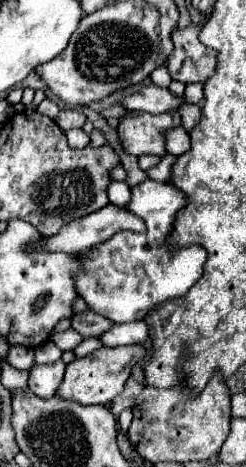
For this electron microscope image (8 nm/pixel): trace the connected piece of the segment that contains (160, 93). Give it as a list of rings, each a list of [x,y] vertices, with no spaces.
[[[146,86],[142,92],[132,94],[122,100],[122,106],[126,106],[132,112],[150,112],[150,114],[164,114],[164,112],[180,112],[182,106],[186,106],[186,96],[176,96],[168,88],[160,86]]]

